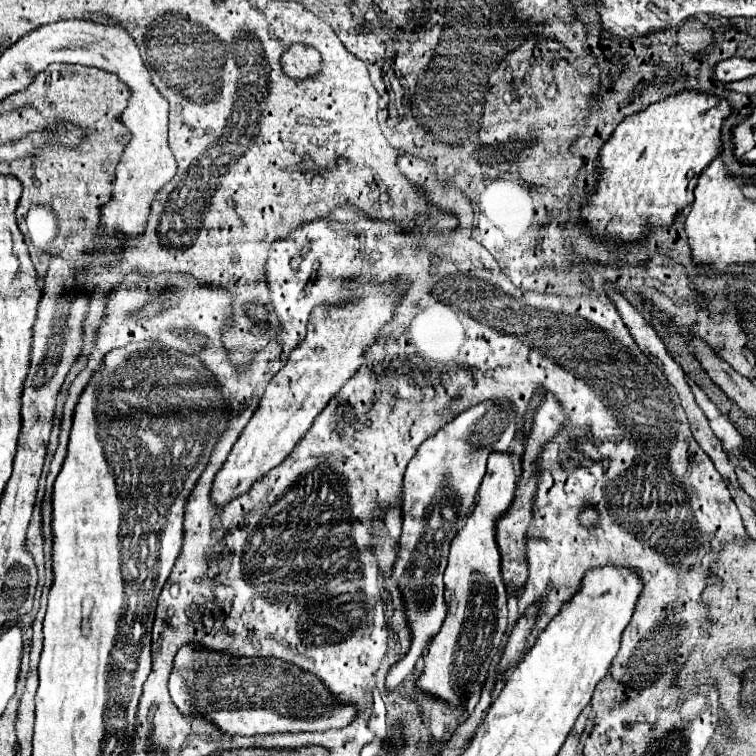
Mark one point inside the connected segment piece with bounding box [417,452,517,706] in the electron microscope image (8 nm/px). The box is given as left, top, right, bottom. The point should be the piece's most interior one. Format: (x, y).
(459, 657)

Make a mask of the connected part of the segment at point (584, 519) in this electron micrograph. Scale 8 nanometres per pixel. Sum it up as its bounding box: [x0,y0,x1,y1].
[579,504,599,528]

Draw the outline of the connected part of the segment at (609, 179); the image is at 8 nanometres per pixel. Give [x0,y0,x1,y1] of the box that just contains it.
[581,90,733,242]

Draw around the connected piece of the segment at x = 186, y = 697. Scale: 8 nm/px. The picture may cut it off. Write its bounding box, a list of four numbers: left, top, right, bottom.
[169,642,357,738]

